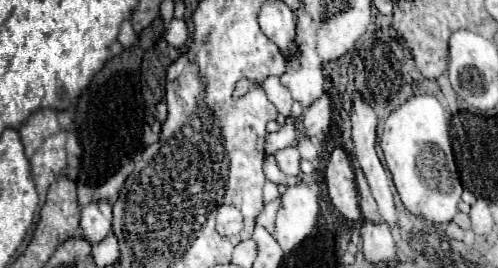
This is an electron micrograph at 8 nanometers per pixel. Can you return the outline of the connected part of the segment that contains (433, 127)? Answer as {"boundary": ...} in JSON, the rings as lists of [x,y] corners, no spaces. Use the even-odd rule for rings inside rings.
{"boundary":[[[430,95],[408,99],[402,107],[392,111],[384,123],[382,151],[398,195],[410,213],[432,223],[450,223],[458,213],[458,201],[463,193],[448,131],[450,115],[440,101]]]}

